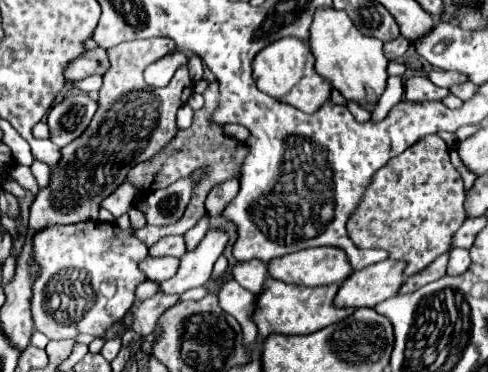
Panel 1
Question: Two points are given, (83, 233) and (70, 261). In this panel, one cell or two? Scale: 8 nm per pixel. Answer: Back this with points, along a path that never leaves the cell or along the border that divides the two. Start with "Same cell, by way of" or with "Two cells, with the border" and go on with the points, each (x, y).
Same cell, by way of (75, 249)

